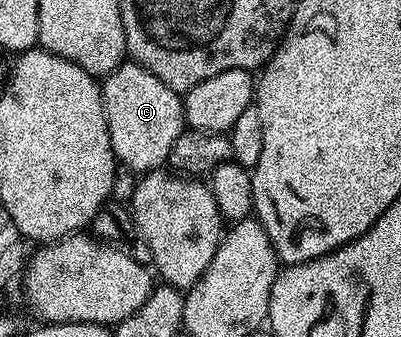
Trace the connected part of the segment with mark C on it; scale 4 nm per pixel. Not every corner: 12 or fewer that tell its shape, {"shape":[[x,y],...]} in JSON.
{"shape":[[133,60],[101,87],[115,159],[165,167],[183,99]]}

